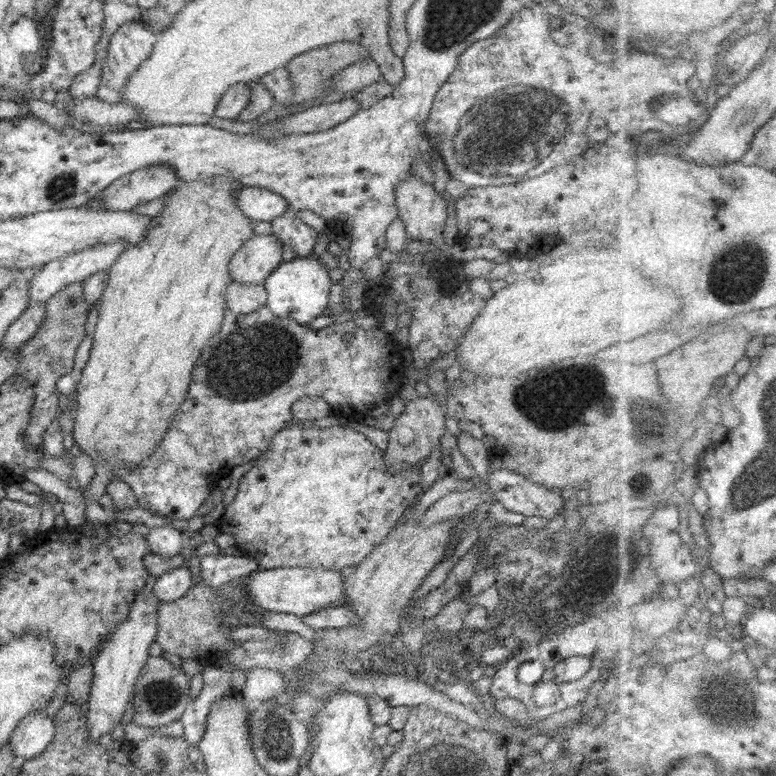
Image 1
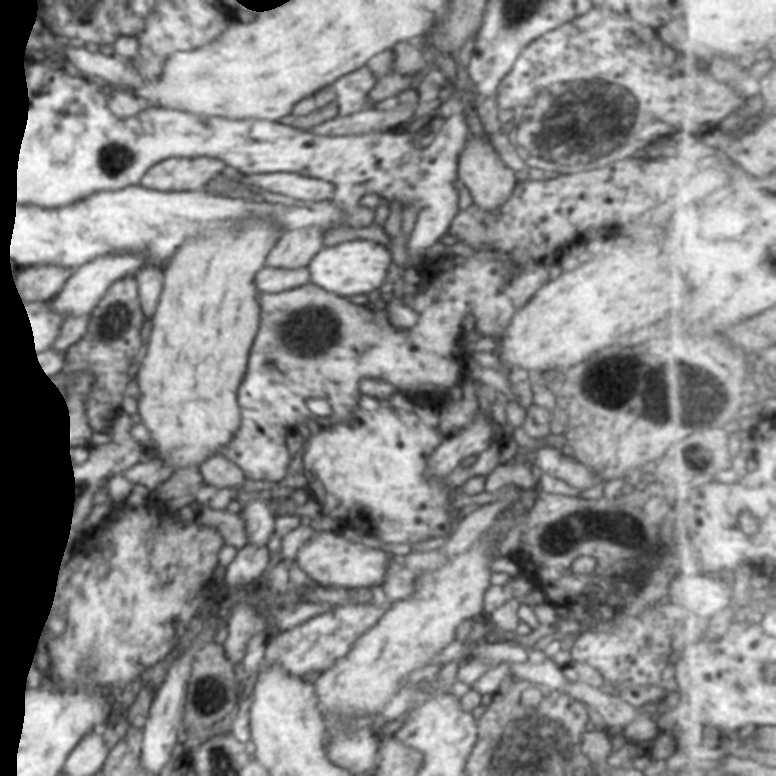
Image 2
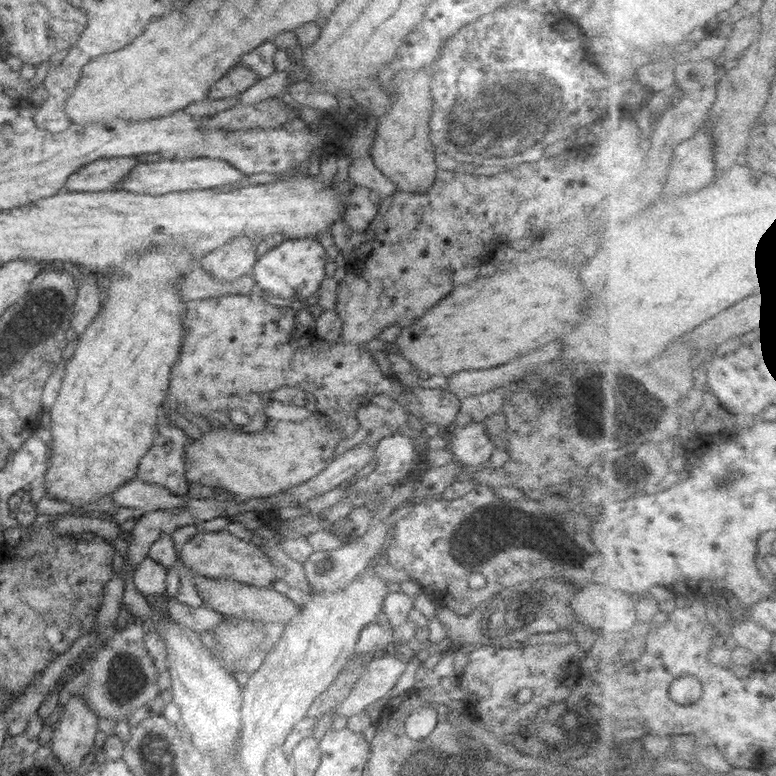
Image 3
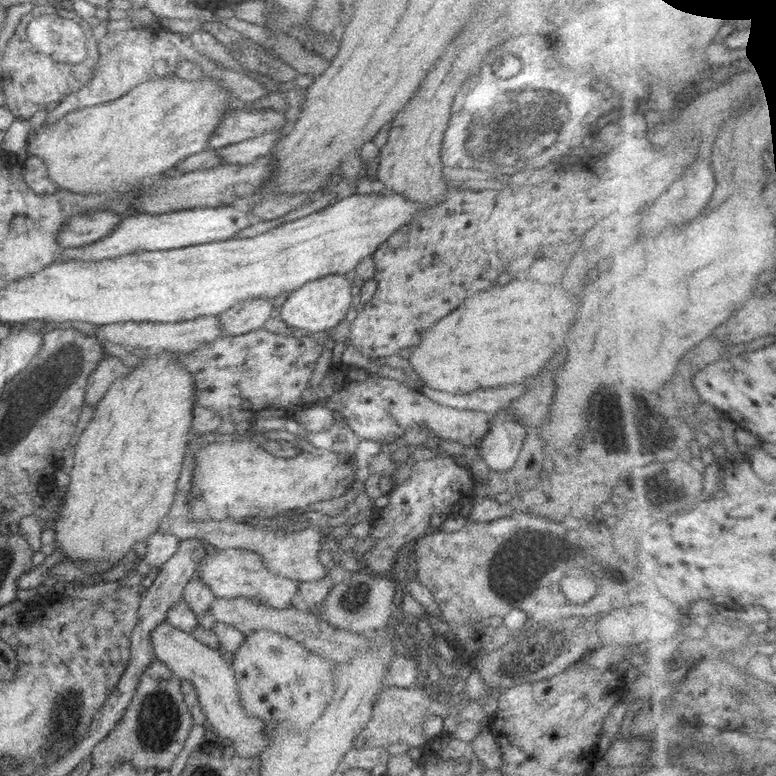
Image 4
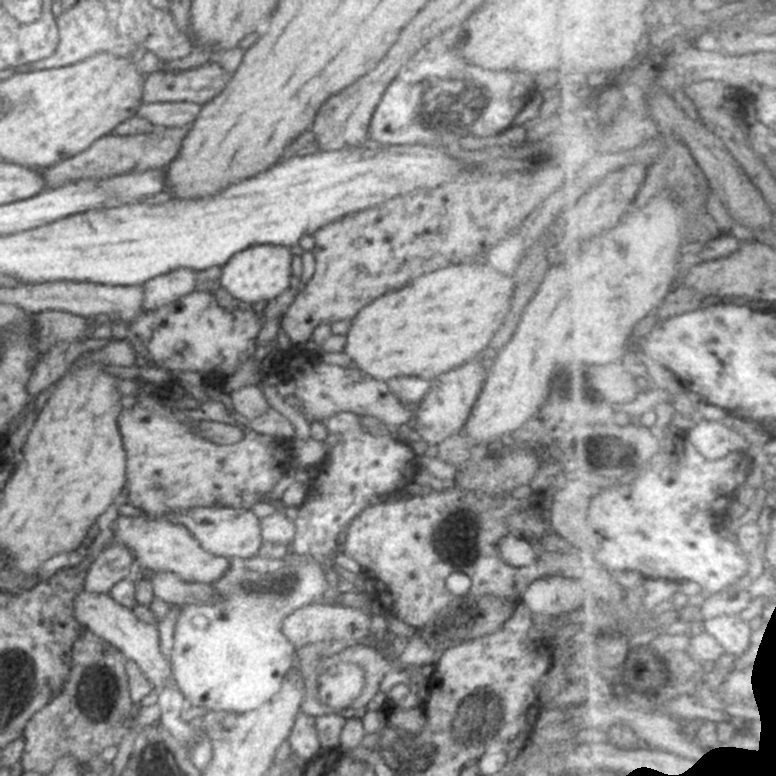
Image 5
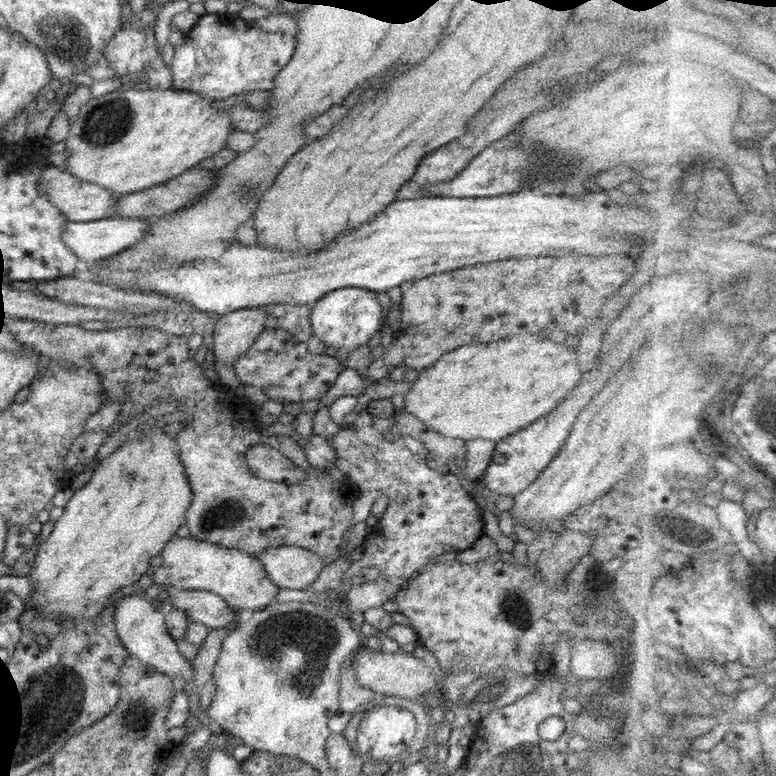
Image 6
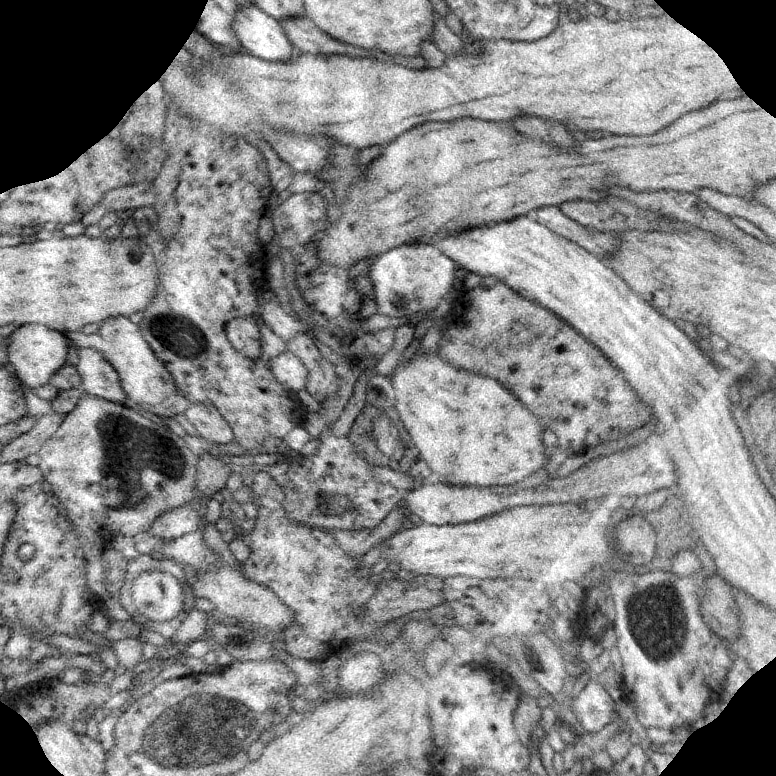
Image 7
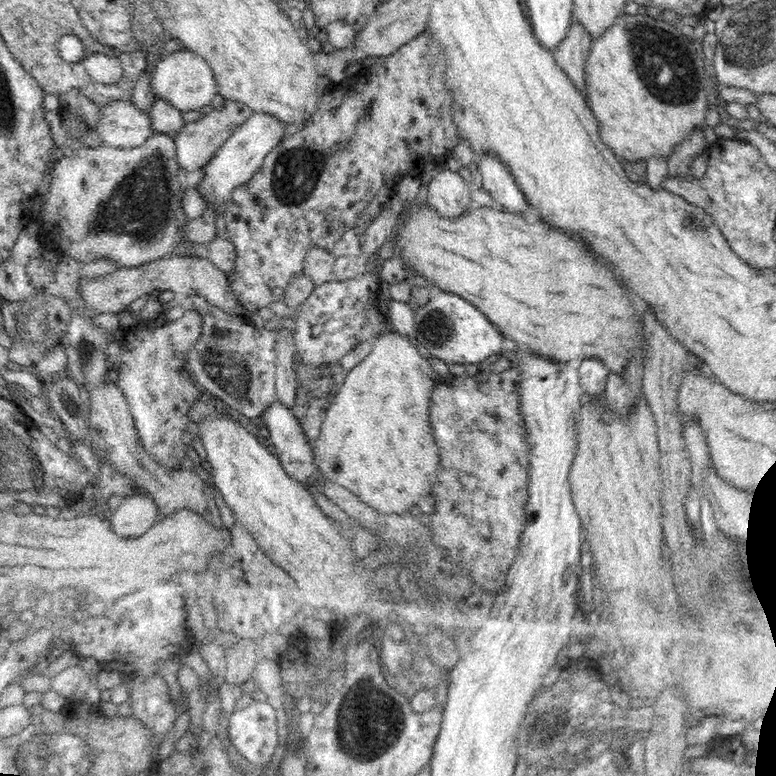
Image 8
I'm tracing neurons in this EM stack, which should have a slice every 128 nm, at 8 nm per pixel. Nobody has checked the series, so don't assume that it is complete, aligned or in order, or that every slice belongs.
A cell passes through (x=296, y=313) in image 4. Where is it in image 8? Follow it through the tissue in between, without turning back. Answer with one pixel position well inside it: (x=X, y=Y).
(x=450, y=330)

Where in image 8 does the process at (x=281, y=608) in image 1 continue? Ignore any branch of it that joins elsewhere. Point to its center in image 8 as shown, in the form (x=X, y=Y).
(x=242, y=156)

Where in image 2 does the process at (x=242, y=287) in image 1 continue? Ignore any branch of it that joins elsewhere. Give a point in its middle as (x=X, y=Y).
(x=270, y=281)

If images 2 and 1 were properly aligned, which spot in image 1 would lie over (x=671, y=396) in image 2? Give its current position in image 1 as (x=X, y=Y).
(x=619, y=421)

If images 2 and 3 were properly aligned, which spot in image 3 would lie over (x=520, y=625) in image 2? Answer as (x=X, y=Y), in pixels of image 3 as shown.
(x=420, y=636)

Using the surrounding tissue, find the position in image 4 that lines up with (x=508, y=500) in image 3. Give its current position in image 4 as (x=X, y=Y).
(x=545, y=522)

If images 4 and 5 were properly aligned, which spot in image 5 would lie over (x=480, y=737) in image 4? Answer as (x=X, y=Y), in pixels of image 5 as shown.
(x=425, y=691)

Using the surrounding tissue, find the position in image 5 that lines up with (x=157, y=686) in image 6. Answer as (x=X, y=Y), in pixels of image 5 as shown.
(x=110, y=660)

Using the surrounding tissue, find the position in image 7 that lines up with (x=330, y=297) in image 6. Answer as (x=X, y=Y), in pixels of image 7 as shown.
(x=411, y=243)

